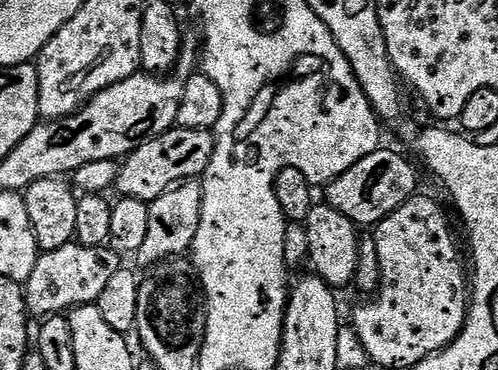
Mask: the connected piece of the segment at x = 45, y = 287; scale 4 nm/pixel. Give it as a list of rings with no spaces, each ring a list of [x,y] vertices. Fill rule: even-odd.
[[[75,240],[57,250],[46,250],[34,264],[27,282],[23,283],[24,299],[33,315],[51,316],[64,314],[75,306],[95,304],[98,296],[106,288],[106,283],[114,277],[114,272],[122,268],[122,258],[111,245],[86,247]]]

